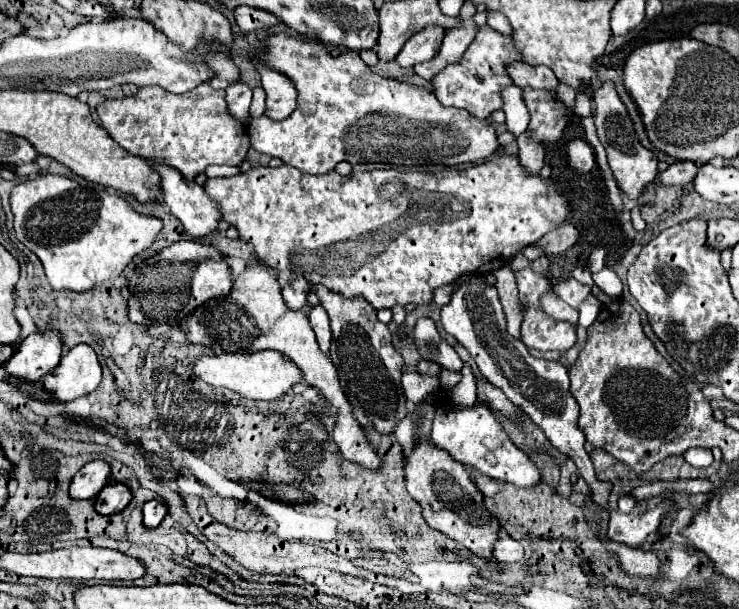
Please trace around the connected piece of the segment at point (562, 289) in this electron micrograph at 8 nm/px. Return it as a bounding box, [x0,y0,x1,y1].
[551,278,589,304]

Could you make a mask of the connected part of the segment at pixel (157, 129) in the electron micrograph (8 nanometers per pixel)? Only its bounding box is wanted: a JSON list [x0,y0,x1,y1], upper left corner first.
[97,54,251,180]

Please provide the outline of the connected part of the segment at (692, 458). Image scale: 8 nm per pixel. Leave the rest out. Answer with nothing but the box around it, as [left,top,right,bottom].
[683,448,713,468]

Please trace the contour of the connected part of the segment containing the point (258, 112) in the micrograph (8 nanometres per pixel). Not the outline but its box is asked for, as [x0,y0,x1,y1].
[251,88,265,118]

